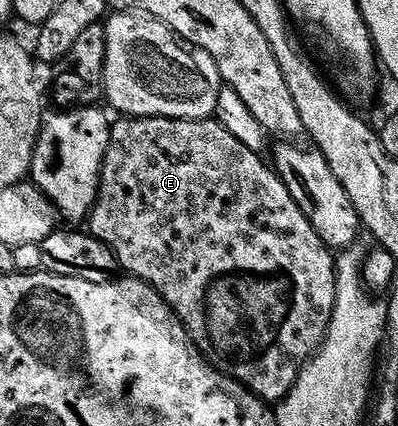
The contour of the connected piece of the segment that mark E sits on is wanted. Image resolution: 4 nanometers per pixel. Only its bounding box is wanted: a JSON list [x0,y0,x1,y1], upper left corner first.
[87,116,337,404]

